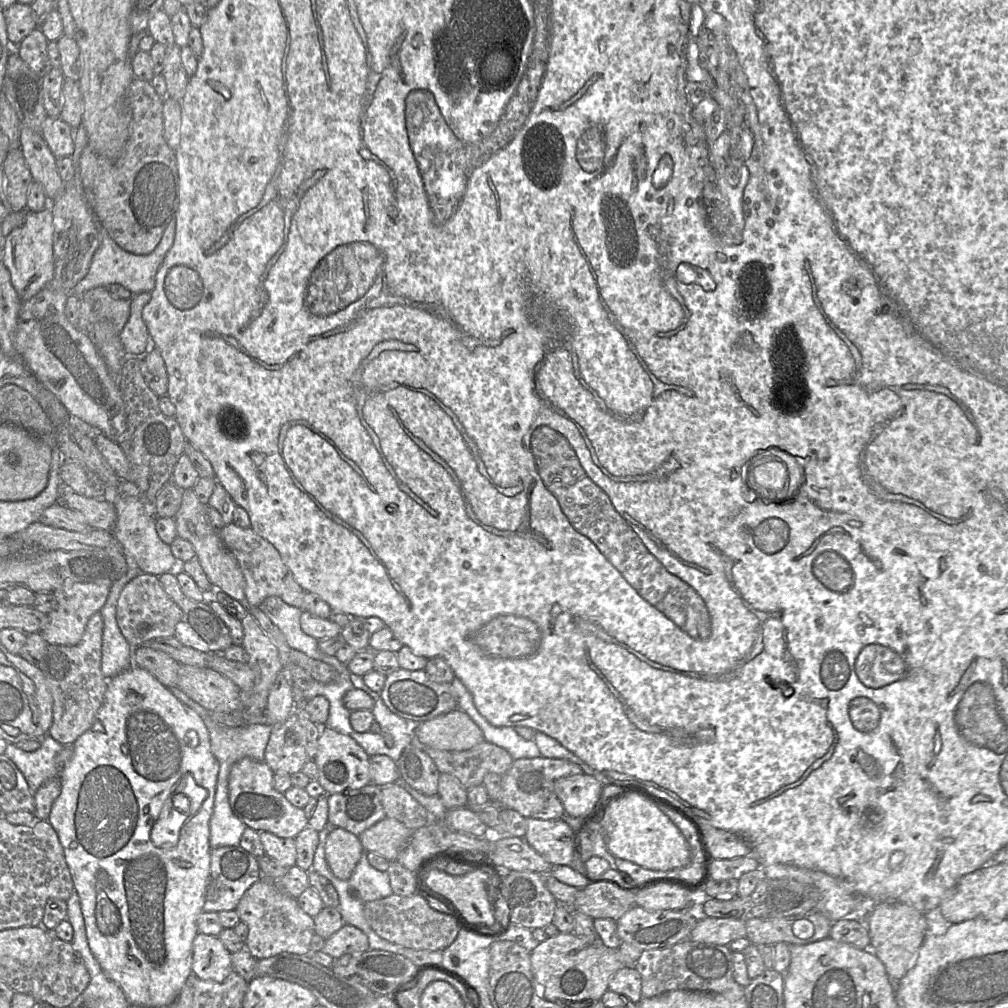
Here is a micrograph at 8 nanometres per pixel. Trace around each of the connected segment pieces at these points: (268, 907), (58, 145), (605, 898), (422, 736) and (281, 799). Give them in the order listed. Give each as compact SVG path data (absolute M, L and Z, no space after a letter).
M261 878L254 883L244 893L235 910L240 922L246 923L249 928L245 945L256 959L270 958L283 952L300 955L309 953L314 935L314 919L275 881Z
M47 116L41 135L56 158L71 157L75 150L73 128L60 117Z
M591 881L579 891L572 905L593 919L610 918L617 921L636 906L636 892L624 889L610 881Z
M460 709L413 724L412 731L420 742L439 750L464 751L485 741L479 727Z
M245 757L236 762L229 773L229 803L234 815L247 827L258 832L270 832L282 838L295 838L308 826L303 808L292 805L273 785L275 773L265 761Z

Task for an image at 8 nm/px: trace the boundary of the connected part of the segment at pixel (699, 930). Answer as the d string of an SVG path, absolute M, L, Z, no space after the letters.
M701 918L692 930L689 939L695 942L729 945L746 937L744 918Z

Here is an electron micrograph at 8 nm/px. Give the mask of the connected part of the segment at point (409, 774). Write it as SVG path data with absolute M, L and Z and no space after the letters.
M410 744L403 750L397 765L400 778L409 786L429 796L438 793L440 772L425 752Z

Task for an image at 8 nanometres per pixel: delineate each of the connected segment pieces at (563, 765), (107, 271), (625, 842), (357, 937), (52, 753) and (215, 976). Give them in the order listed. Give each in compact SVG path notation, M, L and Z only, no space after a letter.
M536 757L530 759L514 760L508 771L501 776L501 807L507 807L517 811L524 818L534 818L540 820L562 819L564 808L554 791L555 782L564 777L583 773L582 768L568 760Z
M173 215L173 219L171 219L168 223L160 243L154 249L154 251L146 255L137 255L119 247L108 235L105 229L100 229L100 245L93 255L89 271L86 276L71 290L71 295L81 296L92 288L108 288L108 286L115 283L124 286L133 295L142 292L151 292L155 287L157 271L161 266L167 252L174 243L175 231L176 220Z
M627 792L607 802L597 816L597 824L603 829L607 849L613 857L658 871L677 869L690 862L689 845L680 830L658 805L638 793Z
M344 924L336 933L325 939L323 952L333 958L357 955L370 950L366 934L355 926Z
M47 734L42 738L41 746L33 752L7 743L3 754L20 770L30 792L34 794L49 779L59 777L56 757L62 749L63 745Z
M198 933L193 941L192 973L201 980L223 982L233 971L231 953L222 941Z

